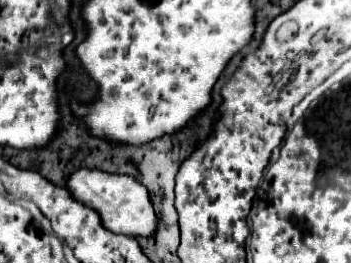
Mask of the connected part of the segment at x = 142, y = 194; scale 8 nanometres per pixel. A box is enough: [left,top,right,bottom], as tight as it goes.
[67,169,157,237]

